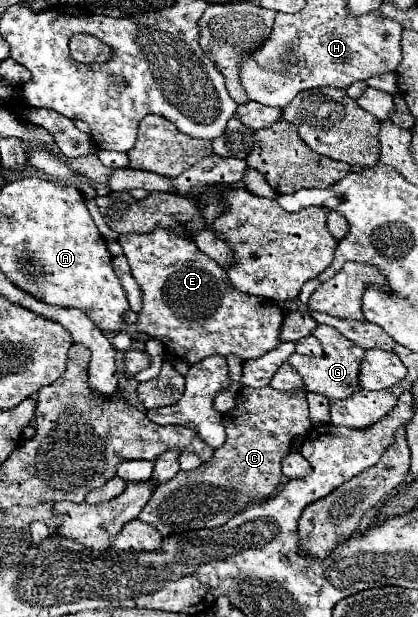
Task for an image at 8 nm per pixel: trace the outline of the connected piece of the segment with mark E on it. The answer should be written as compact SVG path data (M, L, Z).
M156 228L146 236L120 236L118 242L142 290L142 310L138 312L136 330L158 338L170 358L196 364L214 354L224 358L236 354L240 360L252 360L282 344L280 330L286 310L272 300L236 292L226 270L200 252L192 240Z

